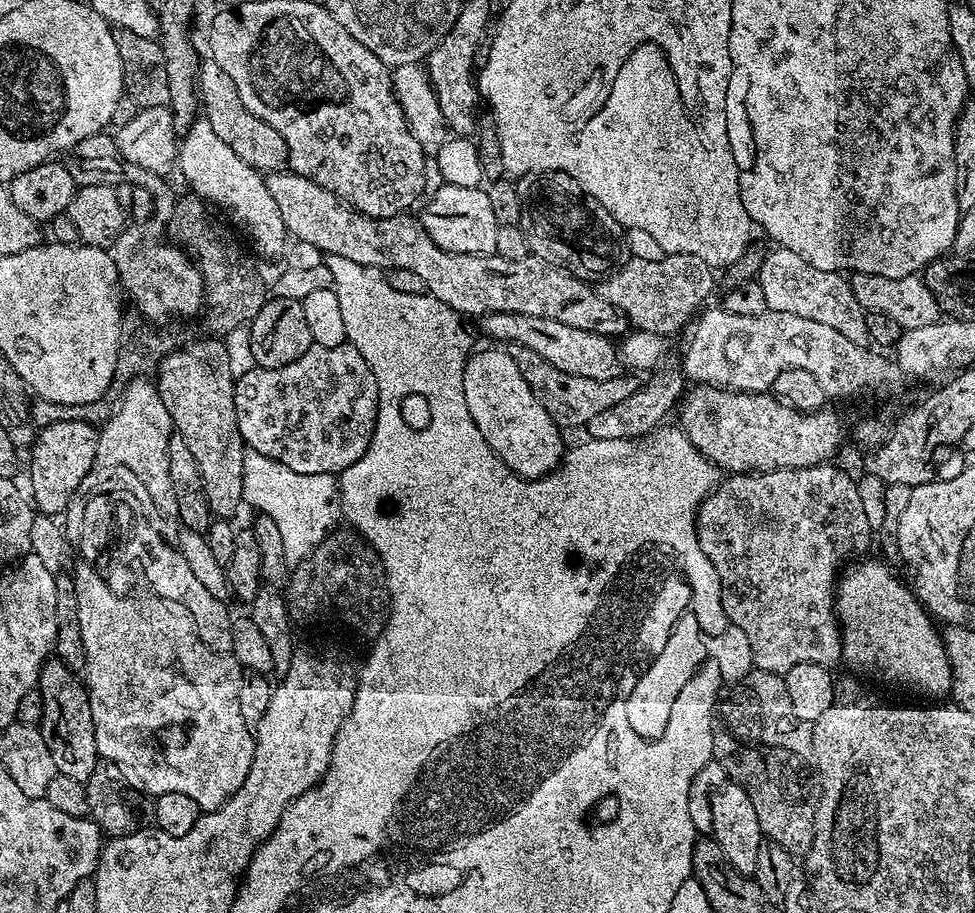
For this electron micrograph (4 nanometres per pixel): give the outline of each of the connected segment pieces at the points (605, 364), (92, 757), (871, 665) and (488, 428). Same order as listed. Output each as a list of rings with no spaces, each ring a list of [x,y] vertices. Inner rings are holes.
[[[492,312],[479,321],[480,328],[489,336],[489,341],[500,346],[521,344],[526,350],[534,350],[538,358],[546,358],[550,366],[562,370],[566,374],[574,374],[578,378],[598,378],[609,380],[621,375],[622,361],[618,355],[618,348],[607,336],[599,336],[586,330],[578,330],[574,326],[566,326],[566,322],[554,322],[554,318],[534,318],[534,314],[510,314],[509,312]]]
[[[50,658],[40,671],[38,689],[42,696],[42,716],[38,727],[50,749],[50,755],[54,758],[57,773],[66,778],[78,778],[87,782],[98,763],[98,746],[94,742],[94,718],[90,714],[90,698],[85,681],[77,673],[70,671],[58,658]]]
[[[868,559],[853,563],[853,568],[849,567],[838,580],[834,607],[842,633],[843,663],[848,663],[853,668],[849,668],[853,673],[863,674],[865,677],[881,676],[882,679],[893,680],[896,684],[905,684],[924,696],[932,696],[928,698],[947,697],[952,691],[952,667],[948,662],[944,641],[938,628],[936,632],[937,625],[933,617],[924,611],[915,591],[905,581],[904,585],[886,565]]]
[[[488,346],[485,352],[473,351],[468,357],[464,367],[464,377],[462,378],[462,390],[466,398],[466,410],[470,410],[470,418],[474,426],[486,438],[486,442],[498,454],[498,458],[514,474],[518,474],[524,480],[537,480],[539,476],[547,476],[553,472],[561,463],[566,451],[566,443],[562,437],[562,430],[546,414],[546,406],[534,398],[530,386],[526,386],[526,378],[518,371],[518,366],[514,363],[514,358],[510,358],[507,350],[501,350],[496,346]]]

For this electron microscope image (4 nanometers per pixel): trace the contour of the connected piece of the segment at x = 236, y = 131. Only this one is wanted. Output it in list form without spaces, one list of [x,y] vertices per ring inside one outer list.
[[[204,58],[199,61],[199,66],[200,73],[196,79],[199,107],[202,109],[202,116],[210,122],[214,133],[257,172],[267,174],[285,171],[288,168],[288,147],[282,134],[278,134],[278,130],[274,130],[254,114],[250,114],[250,110],[246,110],[246,102],[238,98],[238,86],[234,86],[230,74],[226,74],[226,70],[218,66],[218,62]]]

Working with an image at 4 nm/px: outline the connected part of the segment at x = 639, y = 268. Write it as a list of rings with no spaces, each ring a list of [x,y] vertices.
[[[669,252],[658,262],[625,259],[601,284],[604,284],[598,288],[601,298],[618,309],[629,325],[668,338],[705,307],[704,299],[711,294],[712,284],[714,288],[714,269],[702,258],[694,258],[694,254]]]

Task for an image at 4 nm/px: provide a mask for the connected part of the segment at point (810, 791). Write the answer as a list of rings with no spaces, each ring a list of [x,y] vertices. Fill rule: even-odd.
[[[754,670],[750,674],[746,674],[746,678],[742,678],[737,684],[727,685],[726,691],[716,701],[714,727],[711,734],[713,757],[721,764],[722,769],[725,770],[727,779],[741,784],[746,790],[746,794],[750,794],[750,802],[754,802],[754,811],[758,813],[758,826],[762,826],[765,837],[767,837],[771,843],[782,846],[782,850],[786,850],[794,858],[807,857],[810,846],[814,842],[816,808],[820,804],[820,781],[814,767],[816,755],[812,749],[812,724],[807,720],[798,718],[798,714],[794,714],[794,706],[790,706],[790,694],[786,694],[786,682],[784,681],[783,675],[779,672],[761,672]]]

